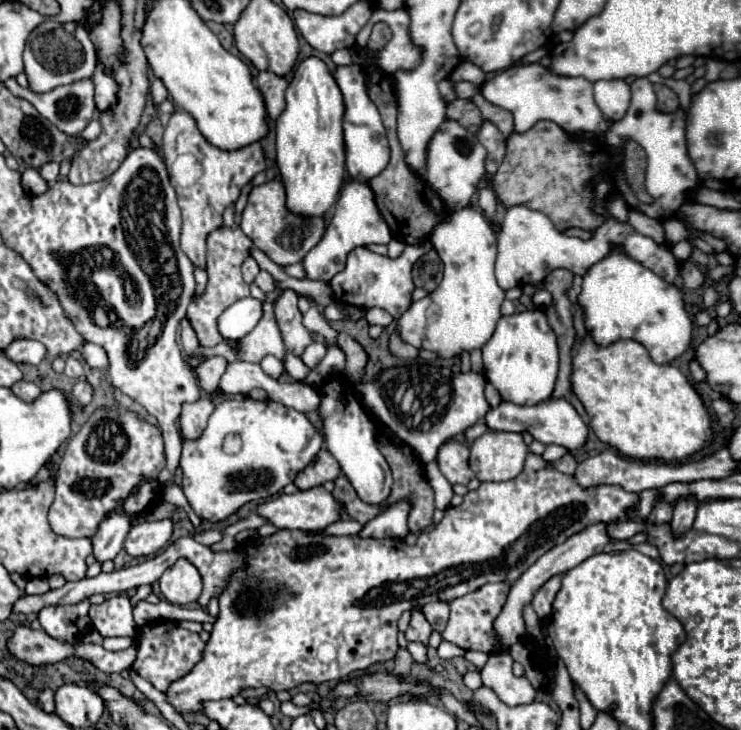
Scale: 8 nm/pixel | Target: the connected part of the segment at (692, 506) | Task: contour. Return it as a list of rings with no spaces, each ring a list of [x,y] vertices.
[[[683,497],[675,503],[675,513],[673,513],[673,521],[671,521],[675,535],[685,533],[693,525],[695,511],[697,511],[697,501],[693,497]]]

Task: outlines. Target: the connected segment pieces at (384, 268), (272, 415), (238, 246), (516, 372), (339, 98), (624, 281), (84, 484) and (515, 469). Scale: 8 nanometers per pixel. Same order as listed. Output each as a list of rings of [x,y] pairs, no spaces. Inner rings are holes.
[[[425,241],[421,245],[407,245],[401,257],[389,259],[389,257],[371,253],[365,247],[357,247],[355,251],[349,253],[345,271],[337,273],[329,281],[329,287],[333,289],[335,301],[345,303],[345,305],[353,305],[359,309],[381,307],[381,309],[389,311],[393,315],[393,319],[399,319],[401,313],[405,313],[405,309],[409,309],[409,305],[413,303],[413,299],[411,299],[411,293],[415,289],[413,265],[429,251],[431,251],[431,243]]]
[[[243,395],[223,399],[211,413],[201,437],[183,441],[179,469],[185,497],[197,517],[221,523],[245,503],[279,495],[317,457],[323,443],[323,433],[303,413],[285,409],[277,401],[257,401]],[[229,435],[237,435],[239,445],[225,449]]]
[[[221,225],[219,229],[215,229],[207,237],[207,275],[209,275],[209,281],[207,281],[205,291],[199,297],[195,297],[187,309],[187,319],[191,321],[191,327],[195,329],[199,343],[205,347],[215,347],[217,343],[223,341],[223,337],[217,331],[217,317],[221,315],[221,311],[225,307],[229,307],[231,303],[235,303],[243,297],[249,297],[249,285],[241,277],[241,265],[247,257],[249,247],[253,247],[253,243],[239,227],[229,229],[229,227]]]
[[[527,309],[501,317],[491,339],[481,347],[485,377],[505,401],[517,405],[535,405],[553,393],[559,367],[557,335],[549,329],[543,309]]]
[[[309,57],[301,61],[293,73],[293,81],[285,93],[287,107],[275,123],[276,132],[276,165],[281,171],[283,185],[287,189],[287,209],[301,217],[325,217],[331,205],[335,203],[343,177],[345,177],[345,145],[343,145],[343,95],[331,77],[327,65]]]
[[[619,249],[611,251],[611,255],[585,273],[579,303],[585,311],[587,331],[597,345],[609,345],[617,339],[635,339],[649,351],[655,363],[671,363],[691,343],[693,321],[685,311],[681,291]]]
[[[99,407],[85,421],[81,431],[67,443],[67,449],[59,463],[57,473],[57,495],[49,509],[49,523],[57,535],[63,537],[93,537],[97,533],[97,525],[109,517],[109,513],[121,511],[125,497],[135,493],[141,485],[141,479],[157,479],[159,471],[165,467],[165,451],[163,451],[163,433],[157,425],[141,419],[135,411],[121,407]]]
[[[485,433],[471,447],[469,465],[479,481],[509,481],[523,471],[529,447],[519,433]]]

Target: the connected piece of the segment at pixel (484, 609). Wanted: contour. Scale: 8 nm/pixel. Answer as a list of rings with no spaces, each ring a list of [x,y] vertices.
[[[487,583],[481,589],[467,593],[465,597],[459,597],[457,601],[453,601],[447,627],[441,633],[443,641],[449,641],[465,651],[467,649],[483,651],[483,653],[497,651],[497,647],[493,643],[493,637],[495,637],[493,635],[493,619],[499,615],[505,599],[507,599],[507,583]]]

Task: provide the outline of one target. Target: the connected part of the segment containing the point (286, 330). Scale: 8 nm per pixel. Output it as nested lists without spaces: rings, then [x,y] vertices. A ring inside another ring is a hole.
[[[285,291],[275,301],[275,317],[279,323],[279,329],[283,333],[283,343],[293,355],[301,355],[307,345],[313,343],[311,333],[303,327],[303,315],[297,309],[297,293]]]

